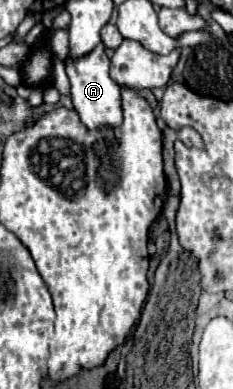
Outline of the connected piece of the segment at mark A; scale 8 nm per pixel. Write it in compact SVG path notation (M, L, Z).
M104 44L96 46L92 52L80 58L66 58L66 74L70 78L70 98L74 110L78 112L80 120L88 128L104 128L104 126L118 126L122 122L122 108L120 108L120 86L108 74L110 60L104 54Z

